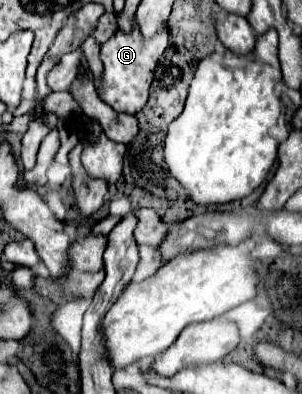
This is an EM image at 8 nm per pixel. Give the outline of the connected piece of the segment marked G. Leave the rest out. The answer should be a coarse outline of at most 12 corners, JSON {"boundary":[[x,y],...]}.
{"boundary":[[137,21],[99,51],[93,83],[117,113],[135,115],[149,99],[167,27],[149,39]]}

